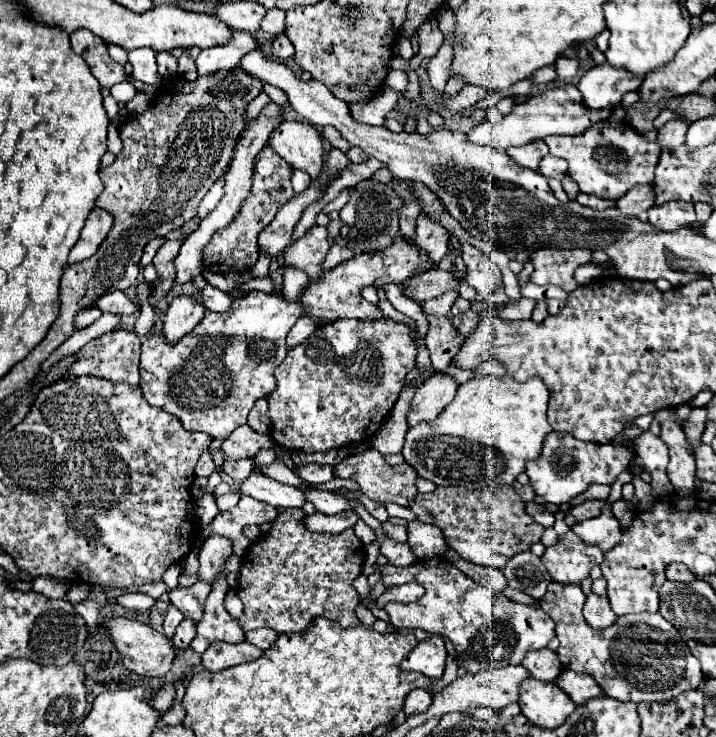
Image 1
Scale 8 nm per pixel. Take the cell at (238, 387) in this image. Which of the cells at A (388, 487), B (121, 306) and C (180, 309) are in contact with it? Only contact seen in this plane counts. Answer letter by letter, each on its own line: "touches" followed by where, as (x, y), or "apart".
A: apart
B: apart
C: touches (185, 335)

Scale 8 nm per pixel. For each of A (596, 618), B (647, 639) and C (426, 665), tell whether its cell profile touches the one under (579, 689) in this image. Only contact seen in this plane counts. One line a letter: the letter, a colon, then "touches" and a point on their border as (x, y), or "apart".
A: apart
B: touches (590, 675)
C: apart

